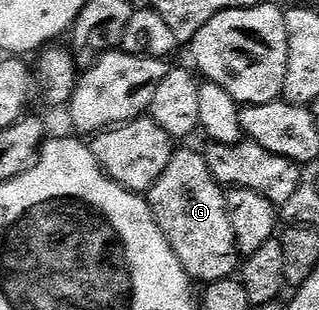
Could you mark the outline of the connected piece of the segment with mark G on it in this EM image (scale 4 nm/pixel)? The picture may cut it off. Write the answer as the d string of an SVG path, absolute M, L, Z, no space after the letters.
M176 148L173 159L169 159L169 167L165 167L161 179L157 179L145 200L151 206L151 214L155 216L169 247L192 282L226 281L236 276L241 254L229 219L227 194L224 186L219 185L209 171L202 152Z

